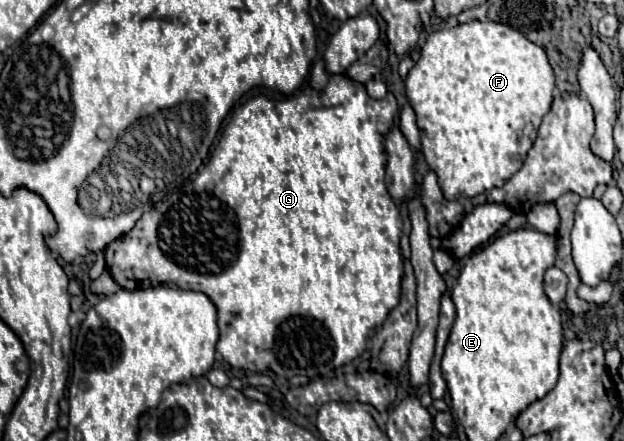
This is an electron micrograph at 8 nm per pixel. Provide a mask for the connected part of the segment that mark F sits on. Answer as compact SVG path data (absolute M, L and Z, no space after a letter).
M469 21L427 37L421 47L421 59L409 69L405 79L405 93L417 115L421 151L437 173L445 199L471 199L493 187L503 187L519 171L537 137L543 115L551 109L553 87L555 77L545 51L509 25Z

